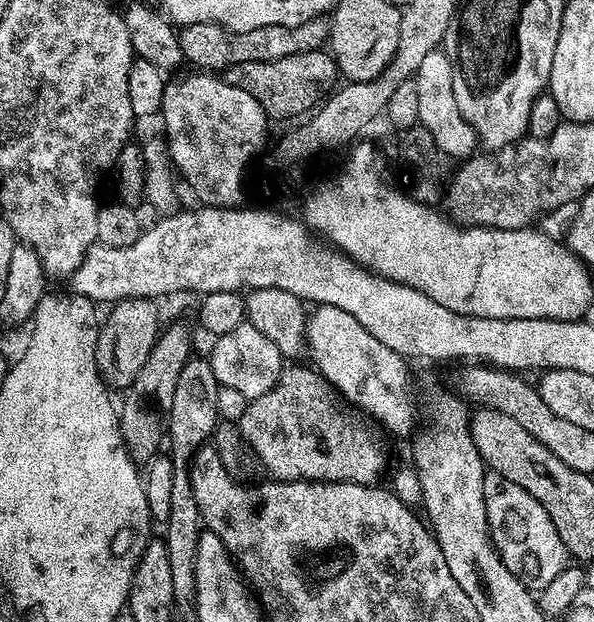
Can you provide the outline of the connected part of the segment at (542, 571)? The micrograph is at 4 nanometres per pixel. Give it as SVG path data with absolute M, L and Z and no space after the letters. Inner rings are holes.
M490 471L483 482L483 498L493 545L507 570L526 582L534 580L537 586L543 586L551 582L555 574L570 567L571 557L567 546L563 546L559 530L555 530L555 522L551 522L547 510L543 510L541 503L530 492L523 490L523 486L515 486L515 482Z

